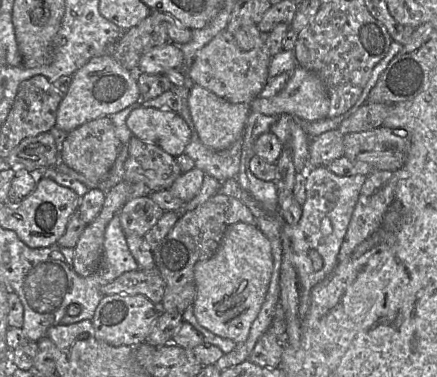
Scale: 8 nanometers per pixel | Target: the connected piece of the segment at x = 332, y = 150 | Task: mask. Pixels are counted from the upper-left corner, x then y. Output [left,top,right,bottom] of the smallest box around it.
[308,129,344,167]

